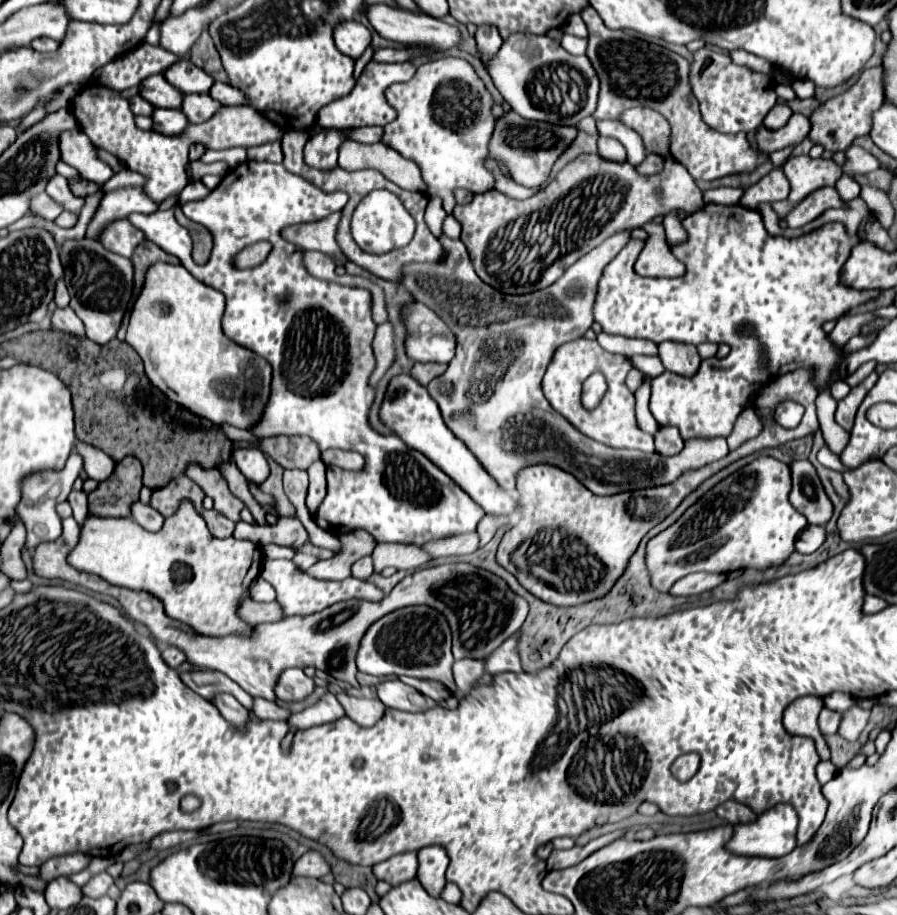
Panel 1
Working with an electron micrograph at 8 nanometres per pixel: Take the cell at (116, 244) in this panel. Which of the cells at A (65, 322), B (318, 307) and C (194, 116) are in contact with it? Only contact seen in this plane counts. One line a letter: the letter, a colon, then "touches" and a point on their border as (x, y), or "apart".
A: apart
B: touches (137, 228)
C: apart

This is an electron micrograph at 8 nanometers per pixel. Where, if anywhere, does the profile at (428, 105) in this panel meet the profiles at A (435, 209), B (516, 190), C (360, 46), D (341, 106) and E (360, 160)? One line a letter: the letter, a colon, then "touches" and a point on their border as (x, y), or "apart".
A: touches (441, 202)
B: touches (493, 170)
C: apart
D: touches (389, 103)
E: touches (408, 159)

